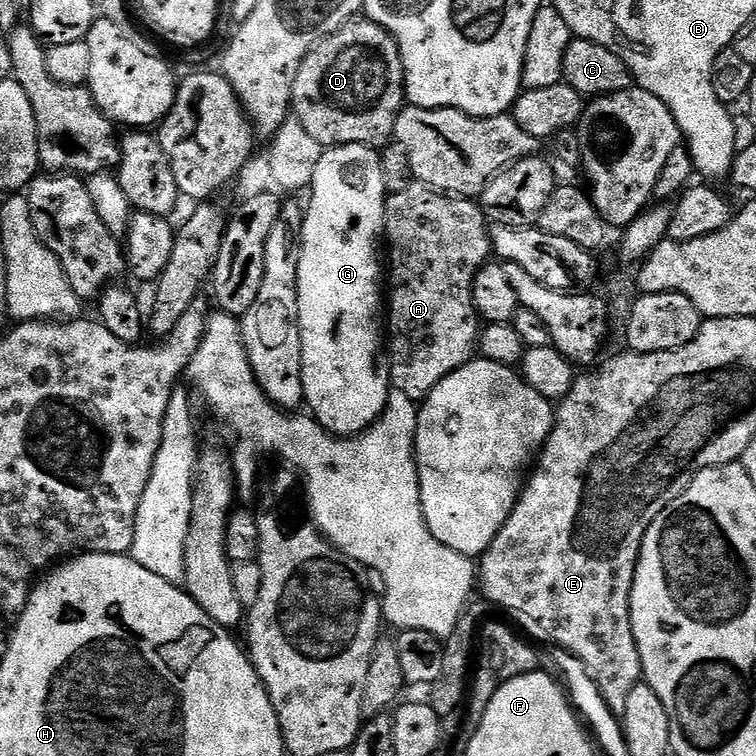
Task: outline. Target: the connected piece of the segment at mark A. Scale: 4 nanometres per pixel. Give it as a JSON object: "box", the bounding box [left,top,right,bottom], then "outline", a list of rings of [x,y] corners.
{"box":[384,108,537,402],"outline":[[[401,108],[394,140],[406,150],[416,180],[406,190],[391,193],[385,199],[384,236],[387,247],[390,246],[390,278],[386,280],[386,364],[390,369],[391,387],[406,394],[406,398],[423,402],[442,378],[477,355],[482,321],[476,314],[472,287],[478,270],[492,254],[490,226],[479,203],[473,199],[452,198],[438,191],[449,192],[452,196],[479,197],[503,168],[527,156],[535,156],[537,151],[532,149],[534,134],[526,134],[511,114],[467,116],[453,108]]]}

